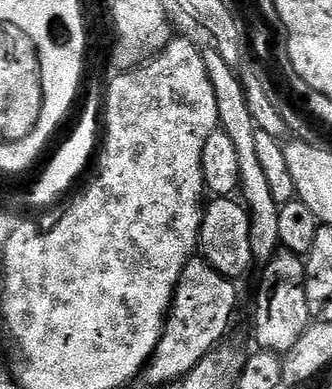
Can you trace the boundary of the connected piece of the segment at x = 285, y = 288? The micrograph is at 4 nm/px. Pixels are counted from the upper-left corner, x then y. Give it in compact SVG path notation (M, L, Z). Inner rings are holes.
M290 252L276 254L263 268L260 289L254 305L254 339L259 350L285 355L312 323L312 312L307 301L305 264Z

